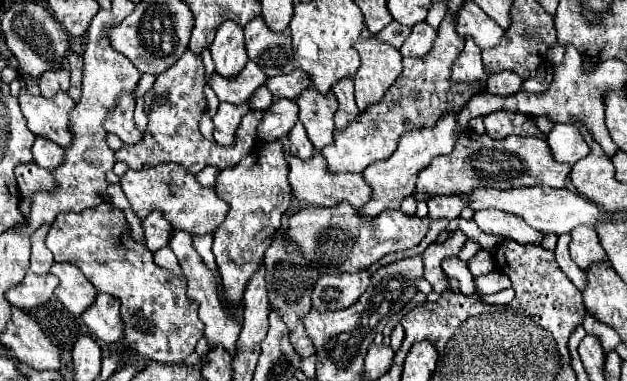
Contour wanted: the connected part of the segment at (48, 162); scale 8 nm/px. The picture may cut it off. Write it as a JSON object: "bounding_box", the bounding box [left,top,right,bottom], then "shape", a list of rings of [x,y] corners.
{"bounding_box":[33,138,65,170],"shape":[[[37,138],[33,144],[33,162],[45,170],[55,170],[65,160],[65,150],[47,138]]]}

